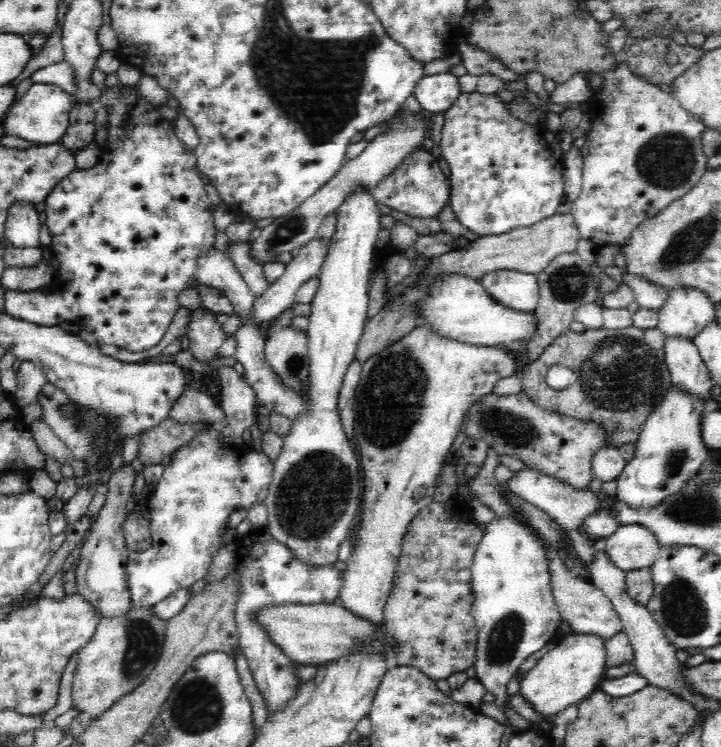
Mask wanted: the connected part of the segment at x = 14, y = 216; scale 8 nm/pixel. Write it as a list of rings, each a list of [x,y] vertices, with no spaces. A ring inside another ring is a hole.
[[[14,203],[7,210],[5,239],[8,244],[18,248],[40,248],[38,239],[40,222],[32,203]]]

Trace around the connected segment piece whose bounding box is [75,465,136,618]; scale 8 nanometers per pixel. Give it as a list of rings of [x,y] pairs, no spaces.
[[[116,465],[110,471],[110,475],[106,479],[108,488],[106,502],[104,502],[98,519],[92,526],[90,538],[83,544],[80,567],[75,574],[77,592],[90,605],[93,605],[102,617],[116,618],[116,616],[124,616],[124,614],[128,614],[132,607],[131,594],[126,578],[126,565],[130,550],[128,550],[128,546],[124,541],[122,526],[124,526],[128,516],[126,505],[132,496],[134,478],[136,478],[136,471],[131,465]]]

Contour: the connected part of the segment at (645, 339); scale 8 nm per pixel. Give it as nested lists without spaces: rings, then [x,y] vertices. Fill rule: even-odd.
[[[632,325],[616,330],[566,330],[523,368],[522,388],[543,410],[578,421],[597,422],[609,434],[612,447],[635,443],[643,422],[672,386],[664,343],[665,336],[657,328],[644,330]],[[552,365],[564,365],[573,370],[577,374],[576,382],[564,390],[552,390],[545,379]]]

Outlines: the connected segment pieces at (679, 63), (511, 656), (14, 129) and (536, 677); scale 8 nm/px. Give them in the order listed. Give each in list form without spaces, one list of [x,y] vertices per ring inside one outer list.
[[[627,38],[620,57],[627,64],[633,76],[660,88],[662,84],[672,85],[694,62],[702,58],[703,50],[692,48],[690,44],[679,46],[671,38],[650,38],[650,40],[633,40]]]
[[[495,518],[485,526],[486,531],[478,542],[470,573],[470,586],[474,594],[470,615],[477,627],[477,650],[473,666],[475,678],[487,688],[487,692],[494,694],[495,705],[505,714],[508,682],[531,654],[546,646],[548,641],[556,639],[563,622],[550,586],[550,559],[547,559],[538,535],[513,518]]]
[[[53,84],[34,85],[9,108],[1,121],[3,136],[17,136],[32,143],[32,149],[59,143],[66,132],[69,114],[75,104],[75,97],[66,93],[60,86]]]
[[[578,634],[560,641],[520,678],[518,693],[541,718],[550,720],[561,710],[578,704],[598,690],[606,674],[605,643],[598,636]]]

